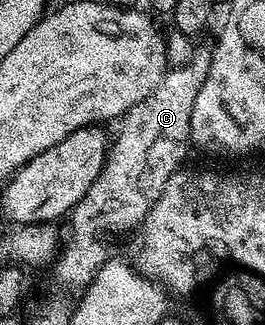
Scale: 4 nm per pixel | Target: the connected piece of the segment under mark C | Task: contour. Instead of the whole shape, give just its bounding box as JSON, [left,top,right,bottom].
[53,51,210,291]

